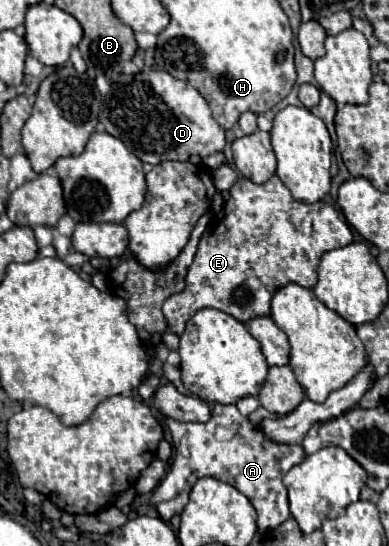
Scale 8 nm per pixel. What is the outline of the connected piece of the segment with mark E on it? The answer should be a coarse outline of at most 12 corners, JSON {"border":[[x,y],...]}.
{"border":[[277,174],[231,186],[185,290],[177,336],[201,308],[243,324],[353,240],[331,204],[297,202]]}

